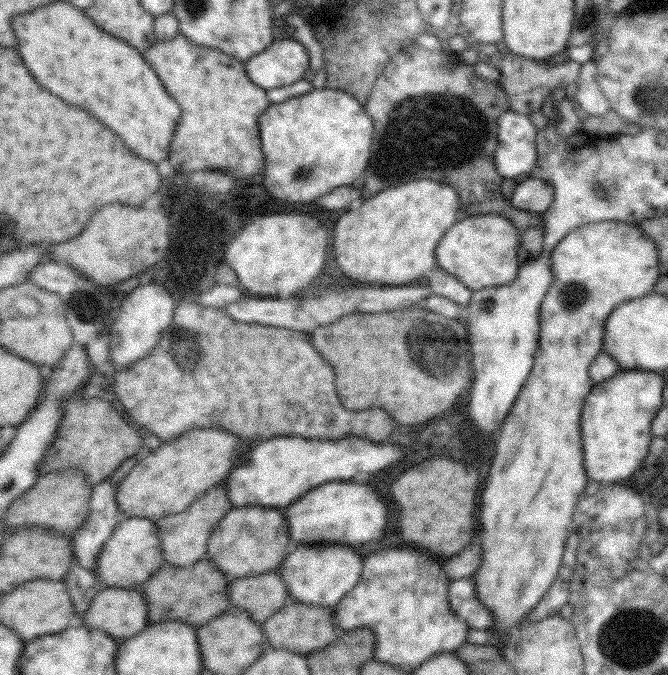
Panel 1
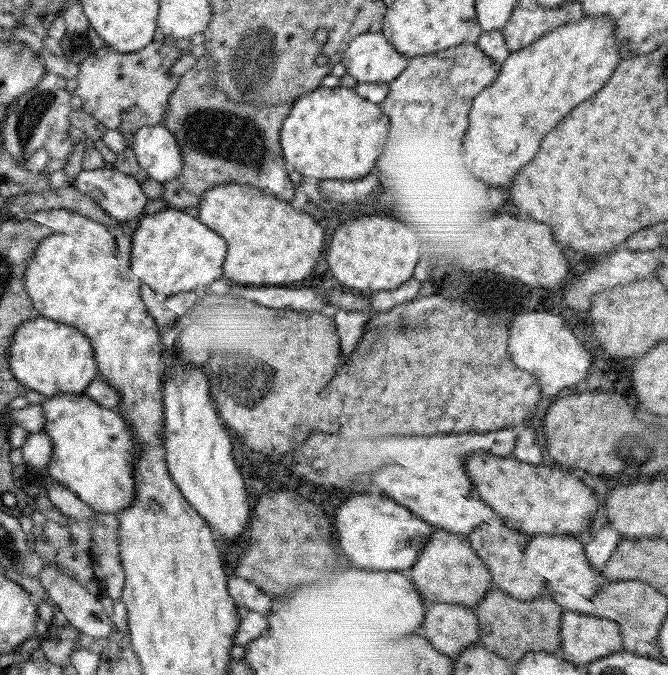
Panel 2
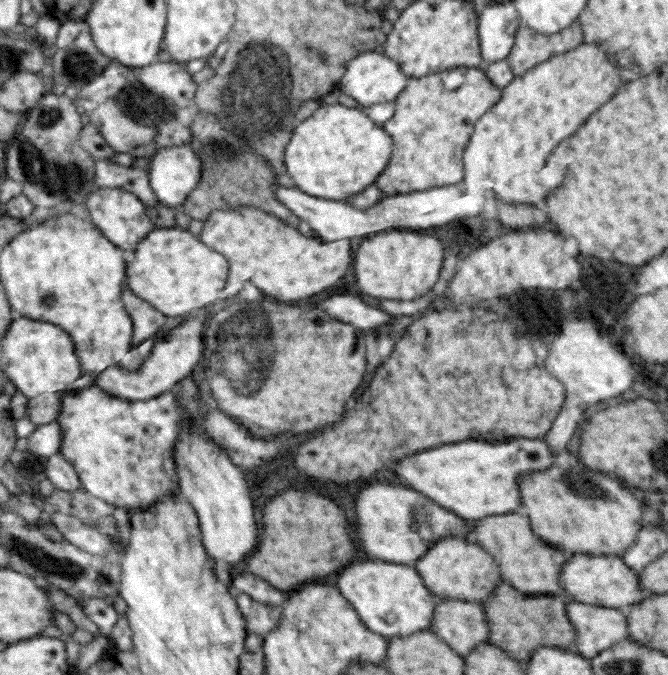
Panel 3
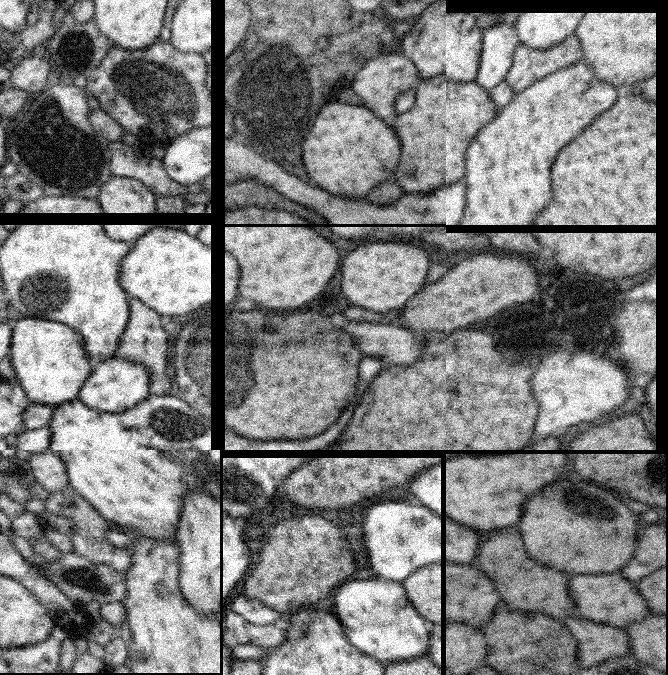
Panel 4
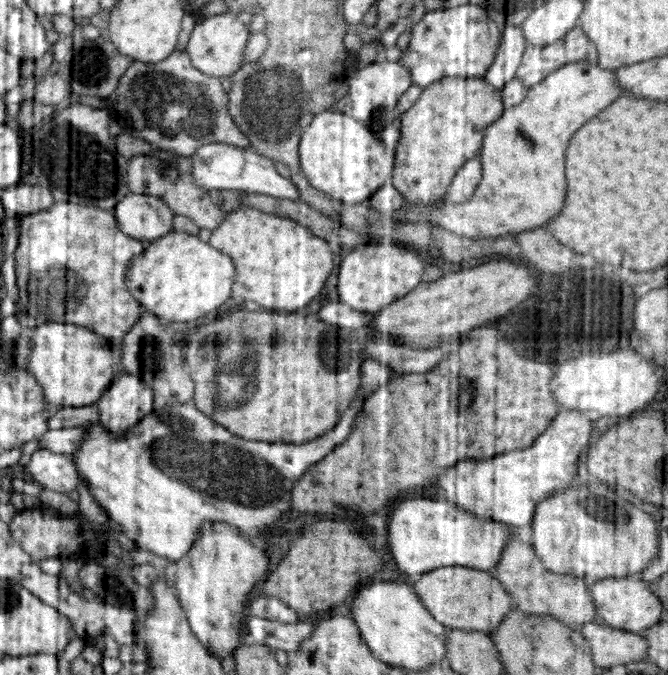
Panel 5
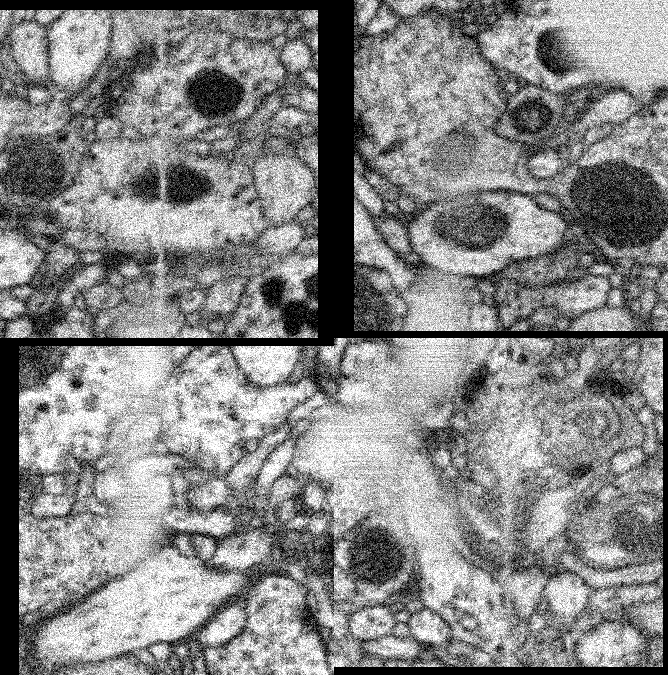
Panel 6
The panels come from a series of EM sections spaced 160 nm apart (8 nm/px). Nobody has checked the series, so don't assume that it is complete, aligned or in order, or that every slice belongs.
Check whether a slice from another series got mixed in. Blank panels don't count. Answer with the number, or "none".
6

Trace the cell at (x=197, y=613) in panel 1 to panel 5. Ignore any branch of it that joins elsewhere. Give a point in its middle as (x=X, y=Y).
(x=539, y=651)

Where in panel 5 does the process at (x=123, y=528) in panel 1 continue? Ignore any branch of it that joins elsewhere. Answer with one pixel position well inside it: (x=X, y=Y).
(x=627, y=604)

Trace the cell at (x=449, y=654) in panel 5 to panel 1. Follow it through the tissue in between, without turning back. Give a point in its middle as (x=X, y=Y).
(x=261, y=596)

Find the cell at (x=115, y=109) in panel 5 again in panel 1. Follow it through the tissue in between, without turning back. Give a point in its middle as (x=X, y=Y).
(x=527, y=83)

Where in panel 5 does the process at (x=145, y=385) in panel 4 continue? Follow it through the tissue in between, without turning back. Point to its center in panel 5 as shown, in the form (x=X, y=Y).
(x=128, y=401)

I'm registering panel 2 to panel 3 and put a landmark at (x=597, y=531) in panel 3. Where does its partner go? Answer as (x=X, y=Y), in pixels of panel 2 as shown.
(x=571, y=526)

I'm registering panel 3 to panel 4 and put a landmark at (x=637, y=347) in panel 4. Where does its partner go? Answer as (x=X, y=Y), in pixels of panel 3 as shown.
(x=661, y=334)

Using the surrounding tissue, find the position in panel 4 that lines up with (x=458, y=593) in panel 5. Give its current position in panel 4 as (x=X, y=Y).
(x=455, y=597)

